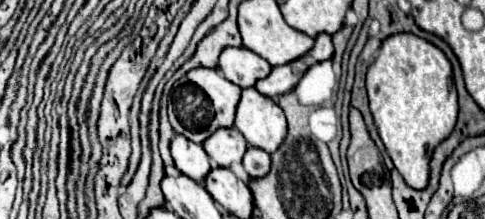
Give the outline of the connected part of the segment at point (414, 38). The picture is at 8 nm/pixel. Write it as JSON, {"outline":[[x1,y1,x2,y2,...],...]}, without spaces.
{"outline":[[396,33,382,41,376,61,368,67,366,89,370,97,370,111,378,129,378,135,400,175,410,187,424,189,428,185,428,161,432,149,450,135,458,115,458,95,452,79,452,65,448,57,430,41,414,33]]}

